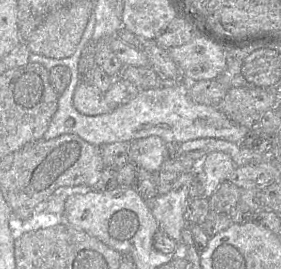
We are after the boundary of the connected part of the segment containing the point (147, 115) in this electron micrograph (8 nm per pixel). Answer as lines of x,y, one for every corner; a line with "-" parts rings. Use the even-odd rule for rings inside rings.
82,51
63,59
46,57
30,53
31,62
40,63
48,71
56,66
68,67
71,72
70,83
58,98
58,108
43,139
50,140
62,134
75,134
96,147
116,142
132,142
150,136
159,137
168,146
177,146
187,141
201,138
216,138
242,144
249,129
231,121
218,107
193,102
185,92
183,85
165,83
160,87
141,90
125,105
110,112
88,116
80,113
73,104
73,96
79,85
78,63

